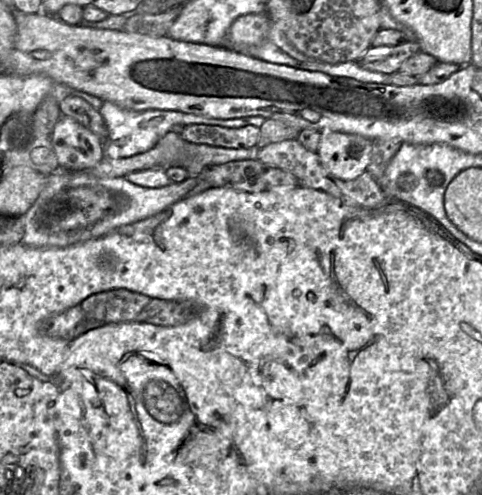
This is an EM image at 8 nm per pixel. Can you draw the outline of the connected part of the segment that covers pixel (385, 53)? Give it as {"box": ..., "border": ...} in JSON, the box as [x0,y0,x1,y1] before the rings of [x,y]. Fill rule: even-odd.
{"box":[357,40,420,74],"border":[[[415,40],[405,41],[396,46],[370,46],[357,62],[366,70],[392,74],[399,70],[406,59],[418,52],[420,46]]]}

